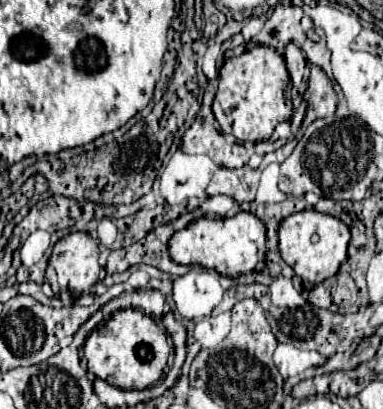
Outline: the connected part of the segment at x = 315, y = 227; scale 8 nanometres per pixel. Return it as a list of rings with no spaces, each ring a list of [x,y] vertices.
[[[305,209],[283,219],[279,227],[281,235],[281,257],[283,261],[309,285],[317,285],[327,277],[335,275],[341,263],[347,259],[347,245],[351,239],[349,227],[333,215]]]

